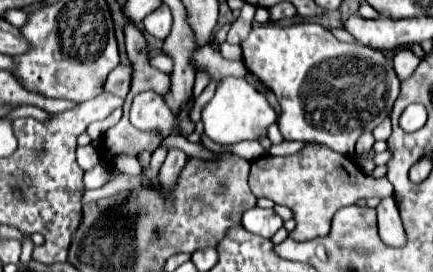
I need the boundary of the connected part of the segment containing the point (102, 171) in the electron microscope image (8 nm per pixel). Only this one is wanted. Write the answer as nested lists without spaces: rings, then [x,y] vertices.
[[[99,163],[95,169],[87,171],[85,177],[83,177],[83,183],[85,183],[85,189],[97,189],[97,187],[103,187],[107,181],[109,181],[109,169],[105,163]]]

